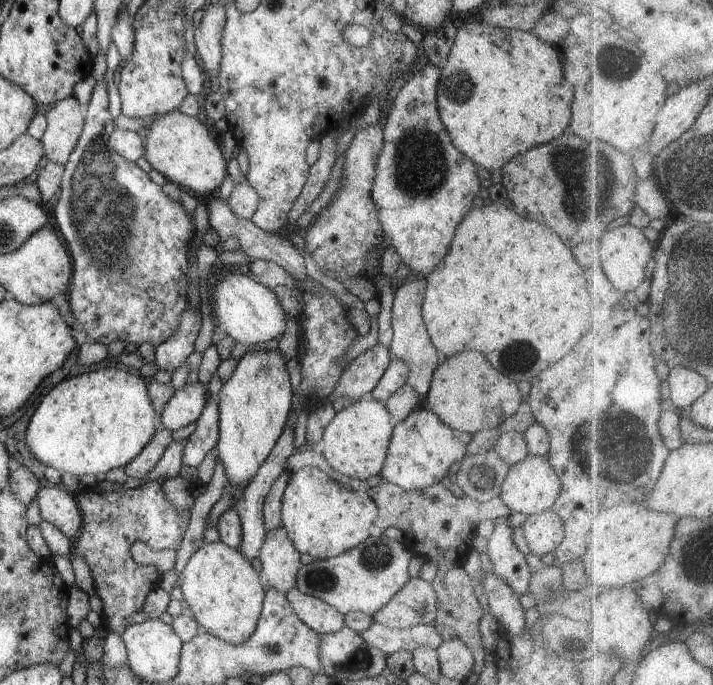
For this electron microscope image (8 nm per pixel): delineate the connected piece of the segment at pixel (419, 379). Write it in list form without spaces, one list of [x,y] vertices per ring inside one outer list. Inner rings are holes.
[[[412,274],[395,289],[391,308],[393,337],[389,348],[392,355],[398,357],[402,364],[408,366],[407,385],[411,386],[422,398],[428,392],[433,372],[442,359],[432,344],[427,325],[422,316],[421,306],[426,287],[426,278],[416,277]]]

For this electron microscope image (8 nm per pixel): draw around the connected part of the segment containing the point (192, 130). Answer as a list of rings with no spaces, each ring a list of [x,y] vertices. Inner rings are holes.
[[[179,110],[158,115],[148,124],[143,143],[144,158],[168,181],[176,182],[182,190],[203,200],[218,192],[226,176],[227,165],[222,155],[222,144],[216,143],[203,121],[198,121],[197,117],[185,115]]]

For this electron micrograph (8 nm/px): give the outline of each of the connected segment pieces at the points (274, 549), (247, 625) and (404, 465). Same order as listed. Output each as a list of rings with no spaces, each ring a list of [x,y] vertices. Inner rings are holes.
[[[282,526],[266,533],[257,557],[270,589],[286,594],[297,586],[298,569],[302,566],[300,555]]]
[[[233,508],[226,509],[217,518],[215,525],[220,541],[203,543],[197,551],[181,560],[179,578],[182,579],[182,584],[179,587],[183,594],[185,610],[196,619],[201,631],[210,633],[231,645],[239,645],[246,642],[256,628],[263,609],[265,592],[258,579],[259,572],[256,572],[252,563],[238,550],[243,533],[238,513]]]
[[[422,406],[414,409],[402,422],[394,423],[382,478],[397,484],[404,490],[424,490],[434,483],[440,483],[450,474],[450,466],[462,460],[472,435],[450,428],[430,409]]]

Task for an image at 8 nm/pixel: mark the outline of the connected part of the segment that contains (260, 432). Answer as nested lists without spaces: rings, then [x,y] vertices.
[[[249,348],[238,361],[234,374],[223,382],[218,393],[219,406],[219,439],[216,443],[218,457],[224,466],[224,472],[229,484],[238,487],[247,487],[250,479],[258,472],[262,463],[268,458],[274,444],[284,427],[288,424],[292,402],[292,384],[290,383],[287,362],[284,362],[280,350],[274,352],[259,352]]]

